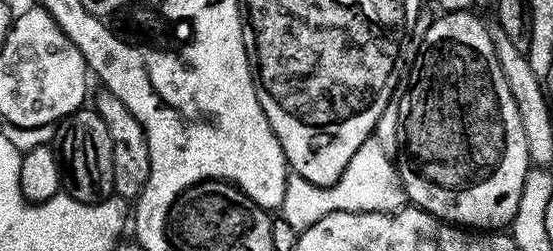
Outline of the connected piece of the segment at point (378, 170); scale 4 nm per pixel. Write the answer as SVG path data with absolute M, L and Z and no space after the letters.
M370 137L355 151L339 181L330 187L317 186L313 182L307 182L301 174L290 172L279 213L283 215L284 221L295 229L294 232L300 233L327 213L393 212L401 210L407 202L402 179L398 175L392 156L383 151L381 144L374 137Z

